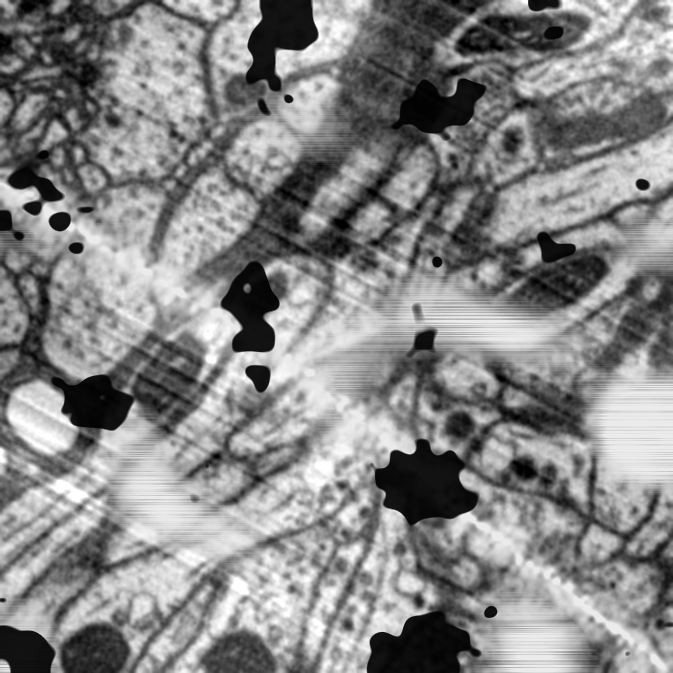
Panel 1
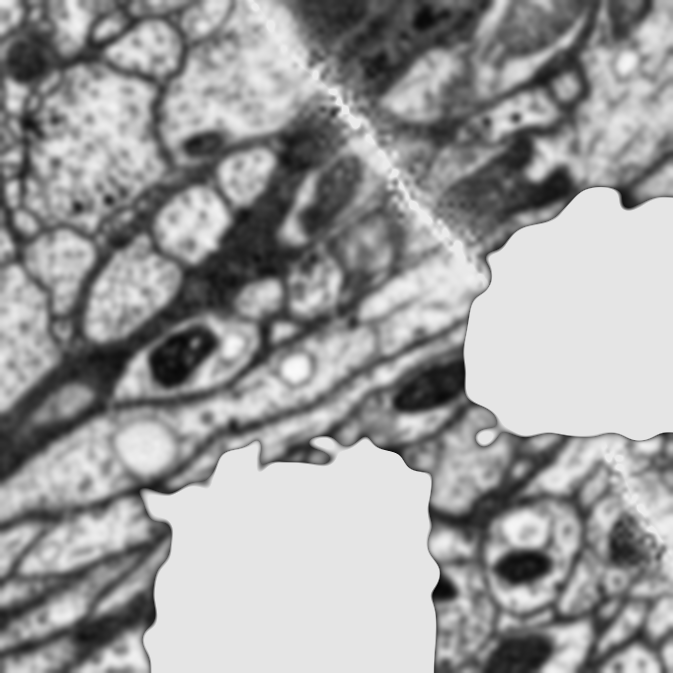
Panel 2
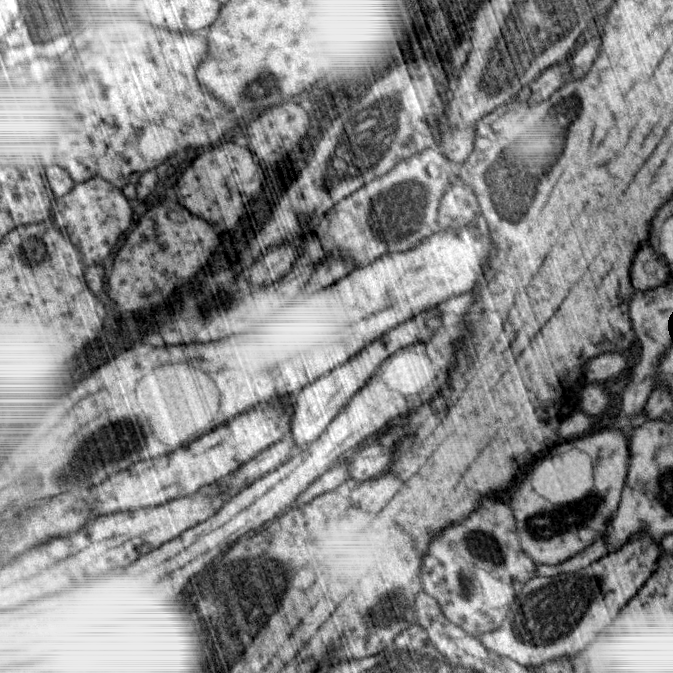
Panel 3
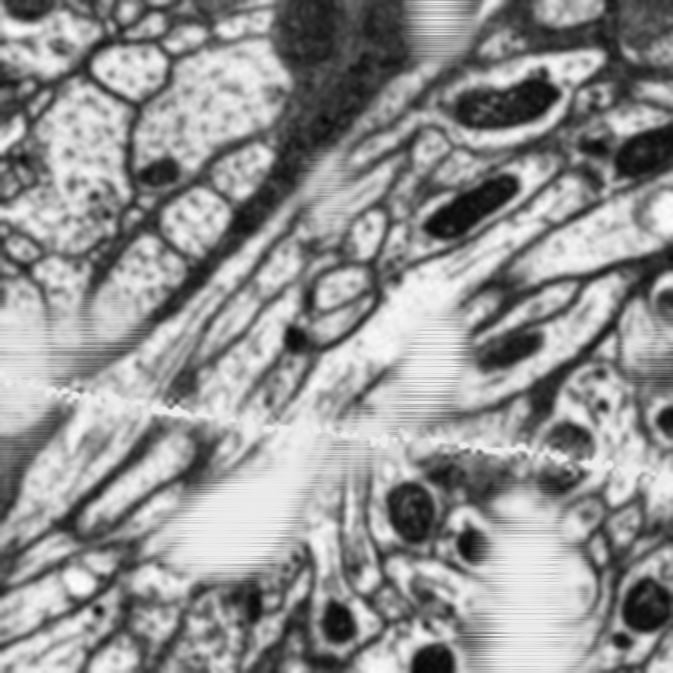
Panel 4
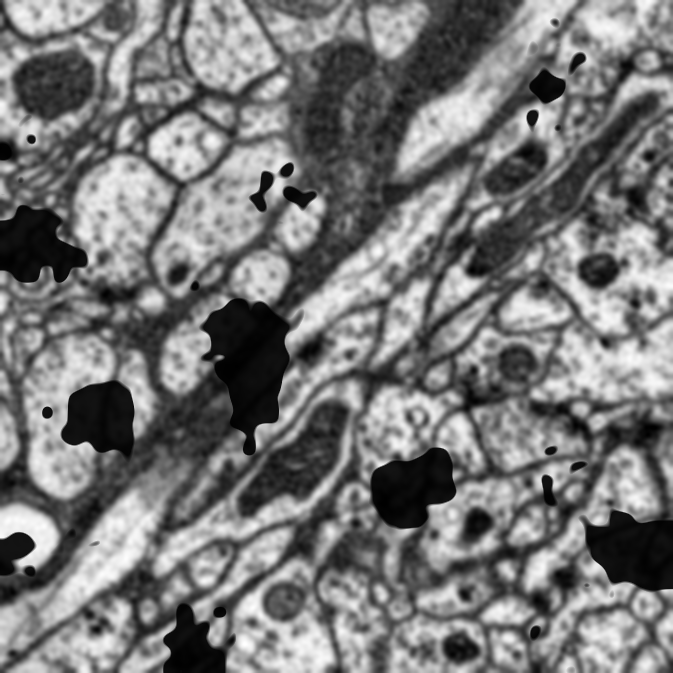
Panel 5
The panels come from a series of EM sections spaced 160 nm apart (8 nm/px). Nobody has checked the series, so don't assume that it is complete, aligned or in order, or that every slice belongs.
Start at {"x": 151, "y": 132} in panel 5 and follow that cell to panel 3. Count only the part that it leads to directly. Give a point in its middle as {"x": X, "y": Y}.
{"x": 185, "y": 3}

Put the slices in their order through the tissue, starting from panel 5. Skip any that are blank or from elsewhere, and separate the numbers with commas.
5, 4, 1, 2, 3

